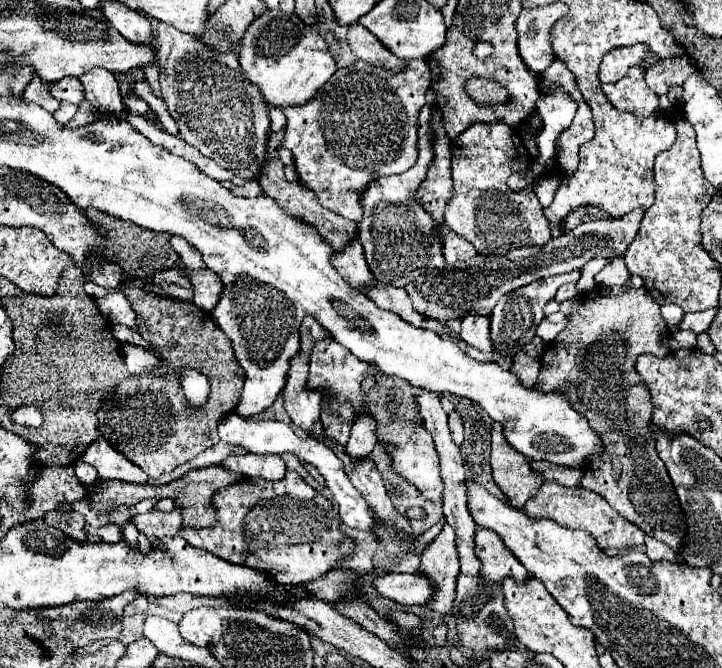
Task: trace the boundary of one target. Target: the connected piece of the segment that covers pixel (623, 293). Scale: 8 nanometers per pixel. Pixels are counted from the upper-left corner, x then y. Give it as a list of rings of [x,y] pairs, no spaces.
[[[596,285],[592,291],[580,295],[580,303],[580,309],[568,315],[568,325],[556,337],[556,343],[560,343],[562,347],[558,349],[554,347],[554,343],[550,343],[552,355],[546,353],[540,357],[542,367],[534,389],[542,393],[562,393],[572,403],[572,407],[588,419],[590,429],[604,443],[604,451],[596,457],[588,457],[582,465],[580,487],[602,495],[610,503],[610,507],[614,507],[630,523],[638,525],[646,535],[666,543],[672,551],[680,551],[680,541],[684,539],[684,513],[668,471],[656,453],[656,437],[650,429],[652,401],[634,367],[638,355],[642,353],[652,353],[656,357],[668,355],[670,331],[660,315],[660,307],[654,303],[648,291],[644,291],[644,287],[628,289]]]

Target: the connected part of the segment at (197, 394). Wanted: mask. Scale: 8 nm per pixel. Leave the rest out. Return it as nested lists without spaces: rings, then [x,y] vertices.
[[[182,369],[178,379],[192,407],[200,407],[202,403],[206,403],[208,391],[210,391],[210,383],[206,375],[200,375],[198,371],[192,371],[192,369]]]

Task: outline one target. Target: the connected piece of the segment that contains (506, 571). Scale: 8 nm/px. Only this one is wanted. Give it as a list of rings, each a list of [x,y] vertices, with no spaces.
[[[478,529],[476,535],[476,557],[480,559],[480,577],[490,583],[500,583],[506,577],[516,579],[518,583],[528,579],[528,571],[522,563],[500,543],[500,537],[494,531]]]

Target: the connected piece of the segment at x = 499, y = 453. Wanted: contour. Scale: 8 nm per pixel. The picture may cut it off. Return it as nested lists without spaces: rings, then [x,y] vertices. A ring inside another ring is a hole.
[[[498,423],[492,427],[490,441],[492,477],[500,491],[506,495],[508,503],[522,511],[526,501],[538,493],[542,479],[528,467],[528,459],[524,459],[524,455],[518,455],[518,451],[512,451],[512,447],[508,447],[508,441],[504,439],[504,433],[500,433]]]

